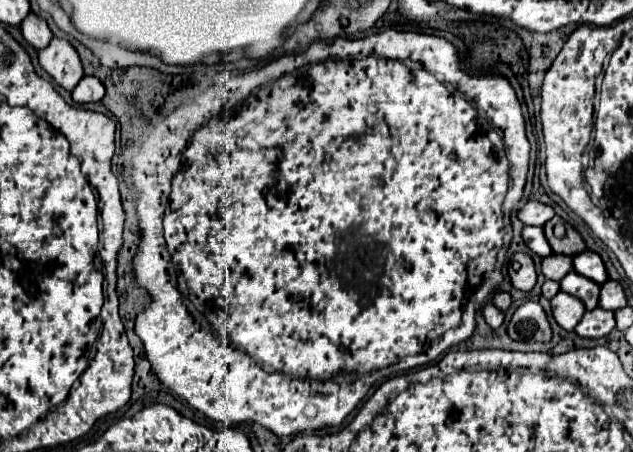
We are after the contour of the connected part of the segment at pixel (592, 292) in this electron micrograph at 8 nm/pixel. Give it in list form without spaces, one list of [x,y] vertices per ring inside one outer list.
[[[569,272],[569,274],[565,274],[565,276],[561,278],[559,284],[561,284],[561,290],[563,290],[563,292],[567,292],[567,294],[571,294],[571,296],[577,296],[577,298],[585,304],[587,310],[597,308],[599,286],[597,286],[593,280],[585,278],[585,276],[577,274],[577,272]]]

